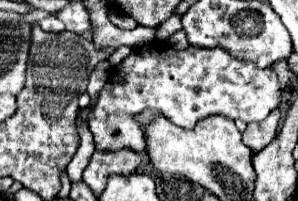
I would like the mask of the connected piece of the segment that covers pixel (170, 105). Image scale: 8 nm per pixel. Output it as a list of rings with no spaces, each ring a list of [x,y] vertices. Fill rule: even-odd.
[[[146,44],[142,48],[136,48],[122,64],[118,64],[106,86],[102,88],[98,96],[98,104],[92,110],[90,116],[90,130],[94,134],[96,150],[118,150],[118,148],[132,148],[136,152],[144,152],[144,136],[140,124],[134,120],[134,114],[142,110],[158,110],[166,118],[172,120],[172,124],[180,128],[194,128],[198,120],[212,114],[222,114],[232,120],[240,118],[244,122],[262,122],[274,108],[280,104],[280,82],[272,68],[260,70],[254,64],[242,62],[232,58],[224,48],[188,48],[188,50],[174,50],[166,44]]]

